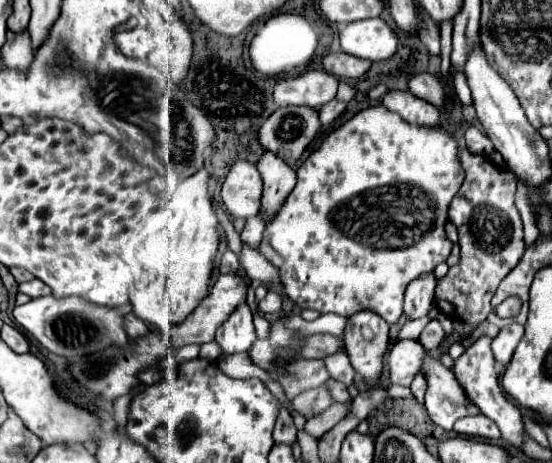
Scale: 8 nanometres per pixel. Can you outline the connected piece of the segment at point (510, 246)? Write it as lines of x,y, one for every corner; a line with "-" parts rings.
460,149
460,161
466,171
466,179
460,193
450,203
450,221
458,229
462,257
460,263
450,267
446,277
438,281
436,303
442,313
472,325
480,325
492,311
490,301
500,281
516,267
526,247
522,219
514,205
514,173
494,165
488,157
470,153
468,149

